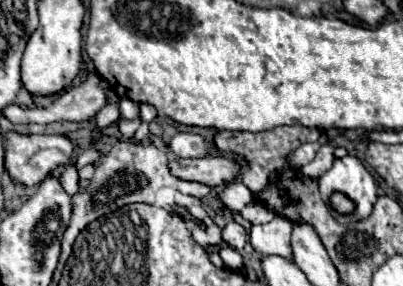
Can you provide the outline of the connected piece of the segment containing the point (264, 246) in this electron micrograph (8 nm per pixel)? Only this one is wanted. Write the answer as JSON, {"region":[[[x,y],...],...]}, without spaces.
{"region":[[[276,215],[270,223],[252,225],[250,243],[262,255],[280,255],[294,263],[292,247],[290,247],[290,233],[292,233],[292,221],[288,217]]]}

